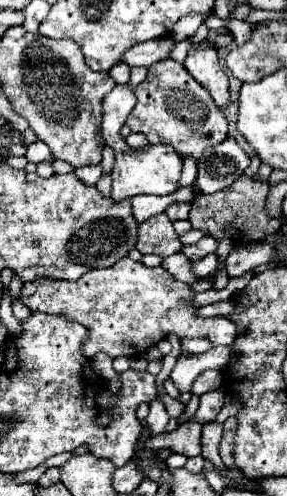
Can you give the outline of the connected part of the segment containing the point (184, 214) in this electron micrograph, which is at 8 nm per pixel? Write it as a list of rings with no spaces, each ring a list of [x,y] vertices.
[[[177,202],[177,204],[171,204],[171,206],[165,210],[165,214],[175,222],[175,220],[187,220],[187,218],[189,218],[189,210],[191,210],[191,204],[181,204],[181,202]]]

